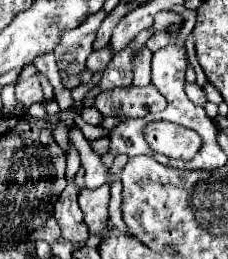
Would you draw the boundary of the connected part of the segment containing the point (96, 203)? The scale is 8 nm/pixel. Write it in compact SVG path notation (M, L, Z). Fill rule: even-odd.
M102 185L98 189L82 189L80 191L80 209L84 213L84 223L90 231L104 235L106 217L108 217L108 201L110 201L110 187Z

